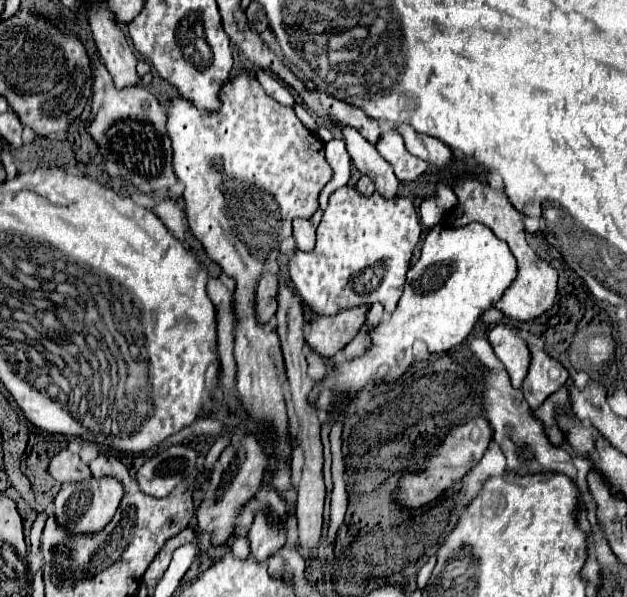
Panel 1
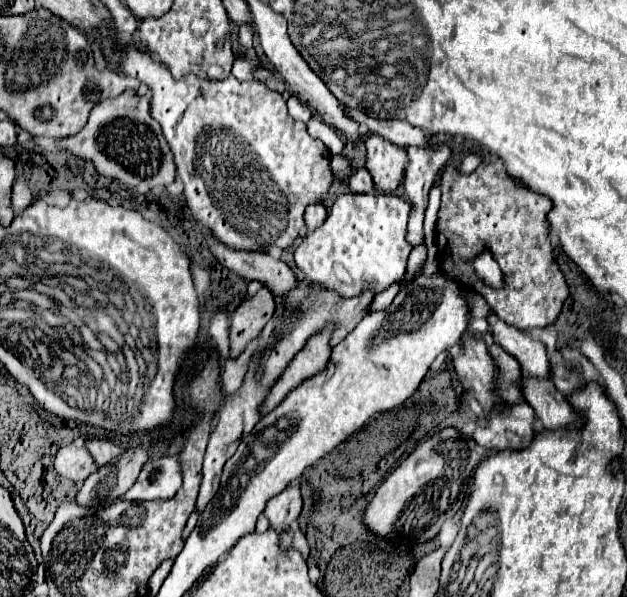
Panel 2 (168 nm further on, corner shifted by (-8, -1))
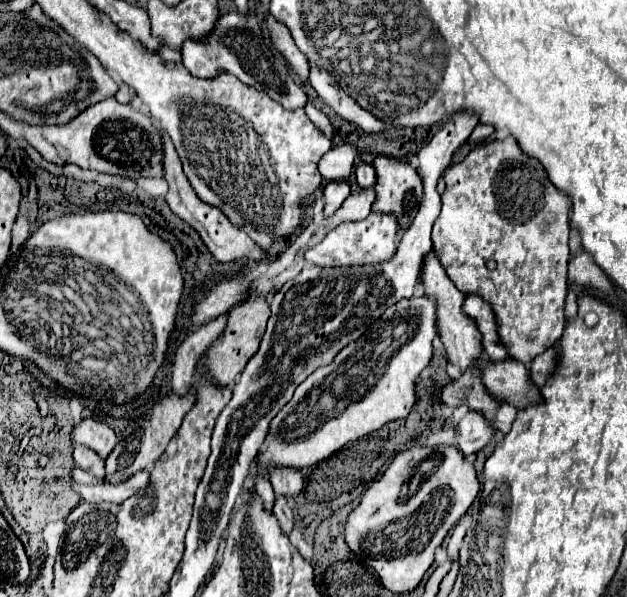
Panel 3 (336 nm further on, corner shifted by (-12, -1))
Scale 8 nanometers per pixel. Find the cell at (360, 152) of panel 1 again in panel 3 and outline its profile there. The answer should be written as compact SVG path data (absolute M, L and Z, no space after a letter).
M262 10L264 14L264 22L268 26L268 34L270 34L270 42L272 46L284 56L284 60L292 66L294 74L306 84L308 82L308 74L310 74L310 66L306 56L298 50L298 46L292 42L292 34L288 34L288 28L282 22L276 22L276 18L272 18L272 14L268 10Z

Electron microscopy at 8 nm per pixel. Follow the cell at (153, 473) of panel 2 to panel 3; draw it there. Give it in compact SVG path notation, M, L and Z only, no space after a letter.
M74 468L72 486L86 502L124 502L126 498L130 498L132 494L136 494L144 486L148 486L148 470L142 470L142 472L134 474L132 478L114 486L114 484L94 478L92 474L88 474L80 468Z

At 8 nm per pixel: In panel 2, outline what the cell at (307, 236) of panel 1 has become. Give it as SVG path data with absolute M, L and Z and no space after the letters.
M322 202L310 204L310 206L306 208L306 226L308 226L308 232L312 232L312 230L316 230L318 226L322 226L326 214L328 214L328 212L326 212L326 208L324 208Z

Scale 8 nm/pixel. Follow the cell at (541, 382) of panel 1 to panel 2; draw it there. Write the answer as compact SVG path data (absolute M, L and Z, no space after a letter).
M490 314L486 320L490 324L492 340L518 360L522 376L548 378L548 356L540 340L534 340L530 338L530 334L524 334L522 330L508 326L496 314Z

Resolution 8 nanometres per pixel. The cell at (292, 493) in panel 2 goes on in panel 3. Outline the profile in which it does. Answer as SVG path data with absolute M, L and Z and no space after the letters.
M276 468L270 472L270 482L276 496L298 496L304 488L304 478L300 470L288 470L288 468Z

